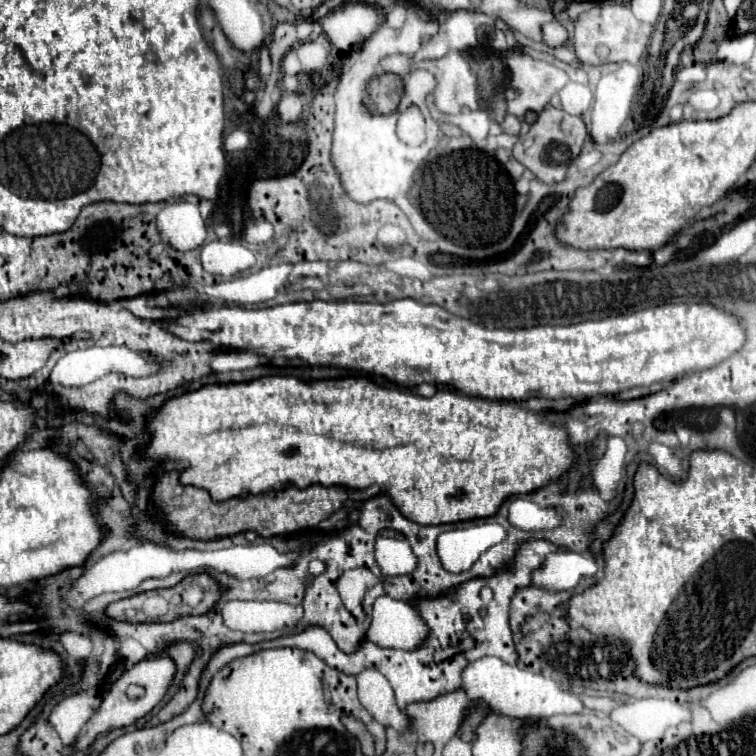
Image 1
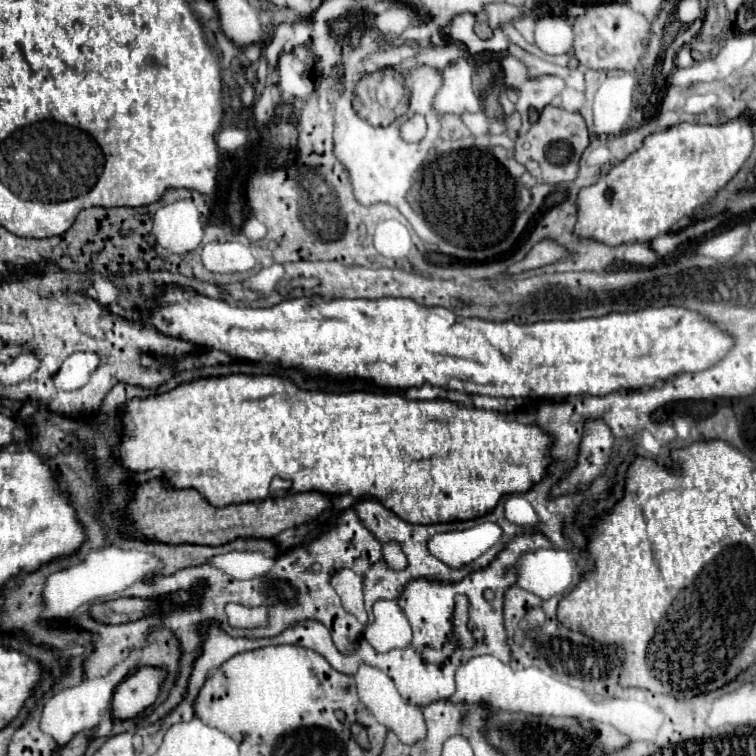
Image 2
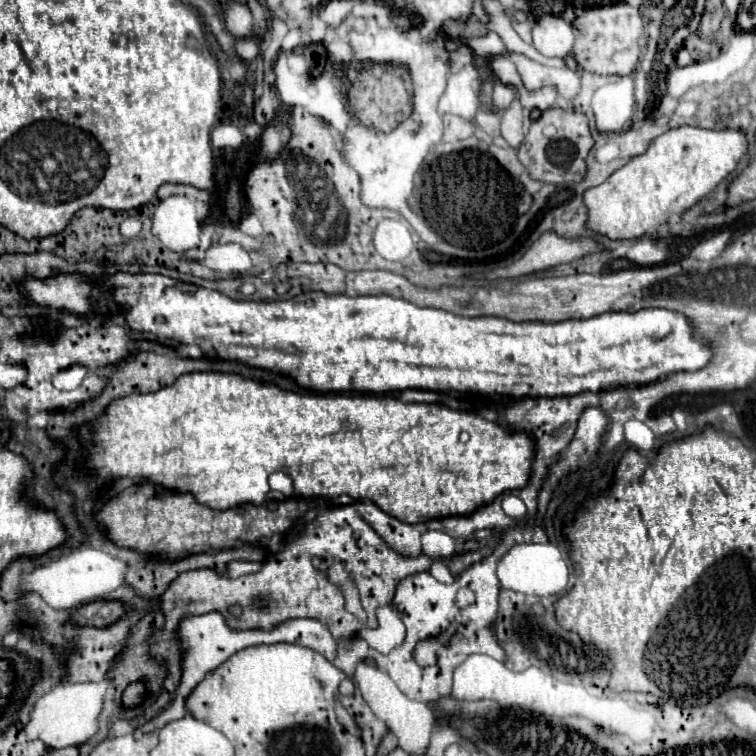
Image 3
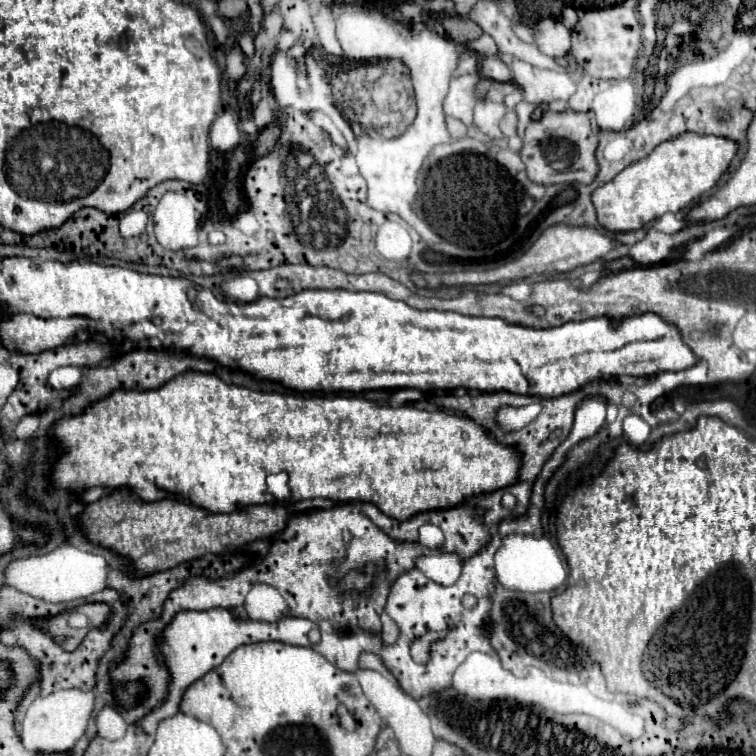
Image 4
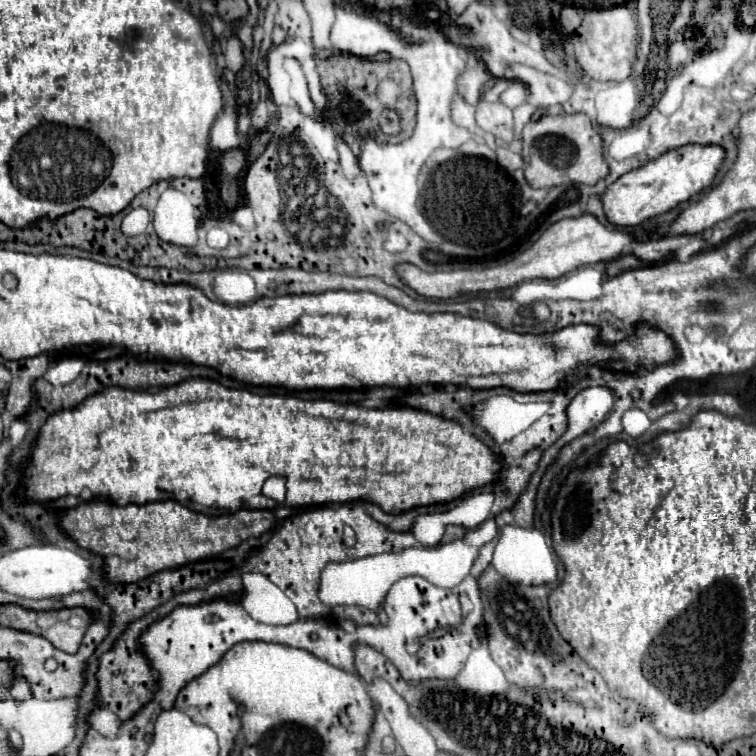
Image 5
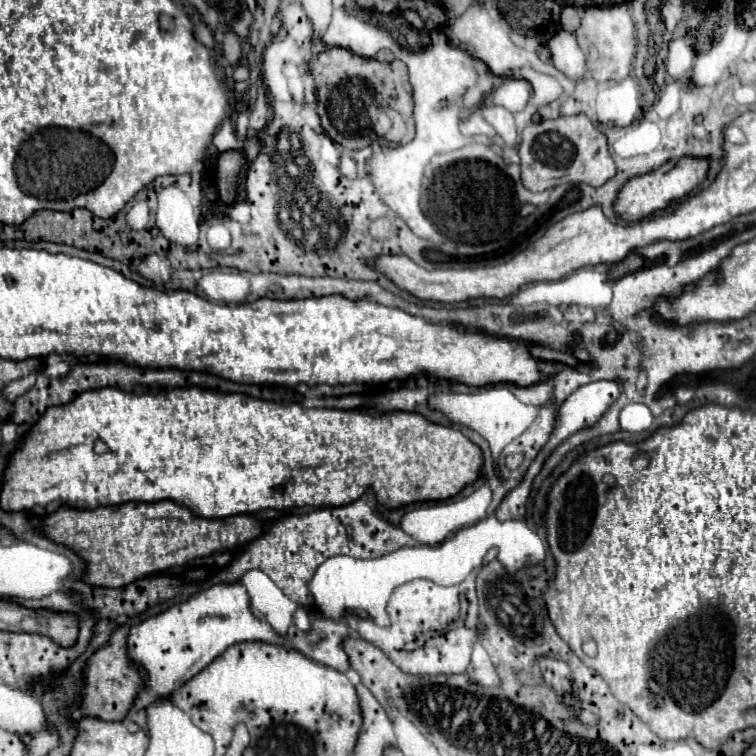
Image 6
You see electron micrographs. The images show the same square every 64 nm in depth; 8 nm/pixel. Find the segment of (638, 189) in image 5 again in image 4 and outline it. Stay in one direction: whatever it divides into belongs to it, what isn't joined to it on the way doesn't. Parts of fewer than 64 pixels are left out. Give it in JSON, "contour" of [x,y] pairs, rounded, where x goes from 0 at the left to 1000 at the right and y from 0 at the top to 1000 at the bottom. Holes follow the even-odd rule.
{"contour":[[[910,175],[884,185],[852,212],[825,222],[810,241],[786,251],[783,267],[791,280],[791,294],[810,307],[828,307],[849,302],[881,280],[897,280],[950,241],[971,204],[974,190],[963,183],[923,180]]]}

